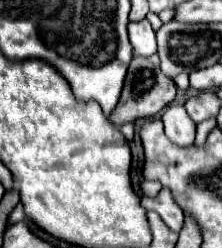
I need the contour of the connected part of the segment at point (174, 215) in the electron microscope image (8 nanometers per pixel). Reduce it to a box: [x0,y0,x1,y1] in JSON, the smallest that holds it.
[140,188,184,232]

